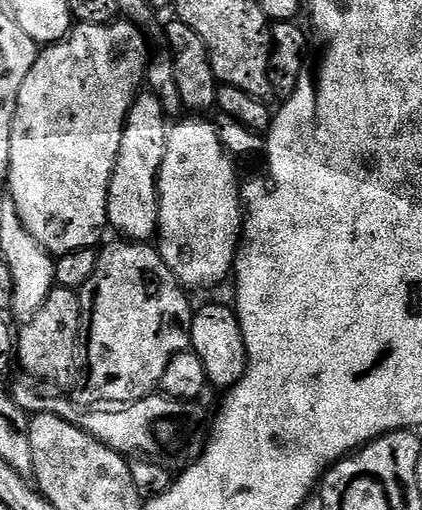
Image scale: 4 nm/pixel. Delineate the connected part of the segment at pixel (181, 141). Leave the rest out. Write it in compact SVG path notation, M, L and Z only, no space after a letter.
M191 115L188 121L172 124L167 131L165 159L159 168L159 228L157 248L165 267L184 287L215 285L228 280L235 264L235 254L243 228L241 181L235 178L232 158L219 139L214 124L202 121L202 116Z

